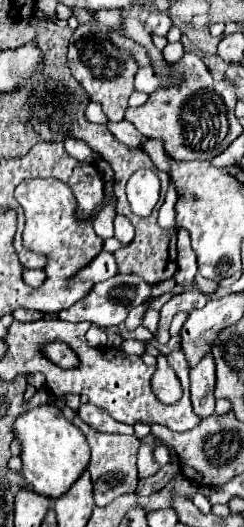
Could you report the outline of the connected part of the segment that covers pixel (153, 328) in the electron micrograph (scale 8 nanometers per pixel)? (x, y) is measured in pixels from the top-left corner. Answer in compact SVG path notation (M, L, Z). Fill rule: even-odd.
M149 309L144 314L142 325L146 327L154 336L157 333L159 323L159 311Z

